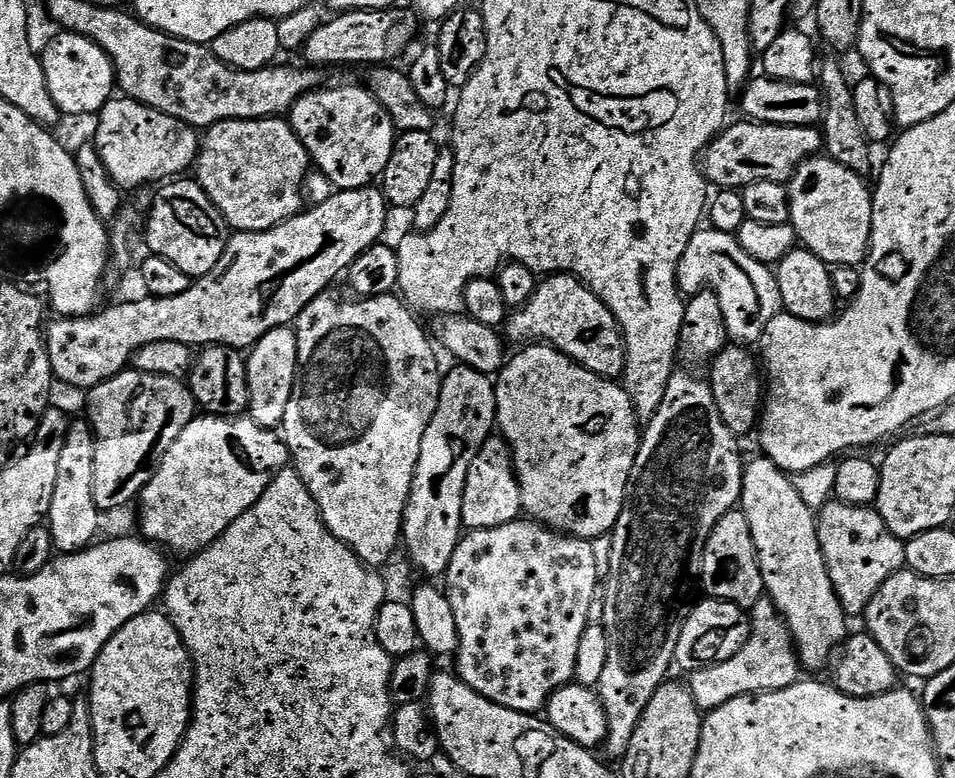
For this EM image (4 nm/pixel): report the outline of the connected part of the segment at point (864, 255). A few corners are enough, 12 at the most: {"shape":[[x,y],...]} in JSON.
{"shape":[[826,154],[787,185],[799,243],[856,268],[872,246],[865,177]]}

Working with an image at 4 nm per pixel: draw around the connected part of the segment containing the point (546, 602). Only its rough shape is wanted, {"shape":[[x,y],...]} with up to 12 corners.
{"shape":[[531,518],[469,531],[446,595],[466,686],[536,714],[602,580]]}

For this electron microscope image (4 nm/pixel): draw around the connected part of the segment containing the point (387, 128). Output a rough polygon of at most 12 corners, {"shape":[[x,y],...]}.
{"shape":[[321,86],[292,107],[336,190],[367,188],[398,129],[371,88]]}

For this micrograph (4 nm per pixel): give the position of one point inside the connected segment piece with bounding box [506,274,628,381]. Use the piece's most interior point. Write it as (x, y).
(563, 312)

